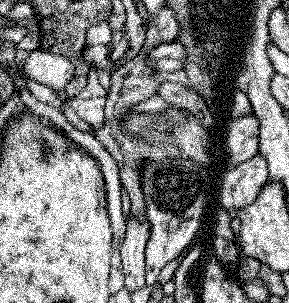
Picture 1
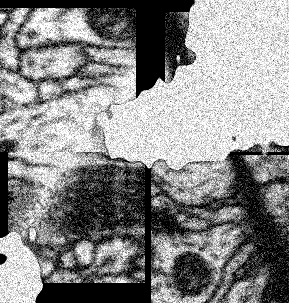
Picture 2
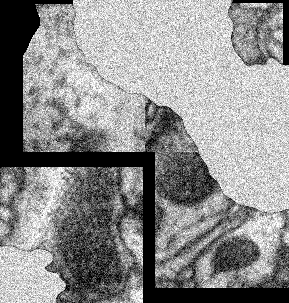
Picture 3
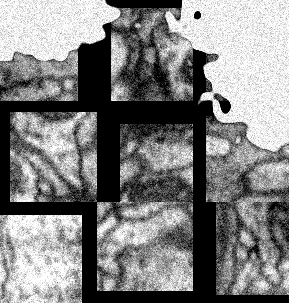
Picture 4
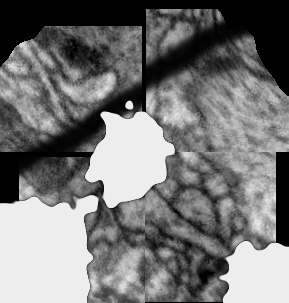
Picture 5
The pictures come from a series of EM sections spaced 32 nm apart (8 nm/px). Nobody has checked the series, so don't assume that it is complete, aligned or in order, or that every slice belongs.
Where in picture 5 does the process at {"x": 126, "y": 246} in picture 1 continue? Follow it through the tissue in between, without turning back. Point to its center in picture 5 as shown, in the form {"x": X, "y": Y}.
{"x": 191, "y": 205}

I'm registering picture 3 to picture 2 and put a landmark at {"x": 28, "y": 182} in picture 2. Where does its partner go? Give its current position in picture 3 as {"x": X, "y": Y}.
{"x": 126, "y": 246}

